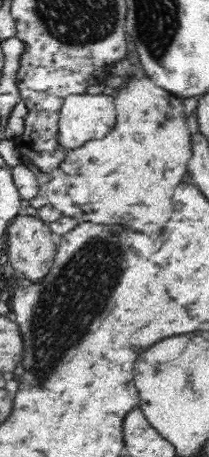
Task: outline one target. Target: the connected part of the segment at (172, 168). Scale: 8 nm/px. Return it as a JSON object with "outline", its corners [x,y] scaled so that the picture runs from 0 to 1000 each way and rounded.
{"outline":[[[718,171],[622,175],[555,210],[555,276],[493,302],[450,304],[335,328],[306,350],[244,376],[215,425],[287,473],[354,477],[373,488],[574,490],[718,516],[756,516],[823,473],[823,429],[890,381],[919,333],[914,298],[871,243],[871,217],[746,188]]]}

